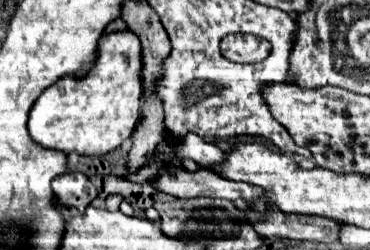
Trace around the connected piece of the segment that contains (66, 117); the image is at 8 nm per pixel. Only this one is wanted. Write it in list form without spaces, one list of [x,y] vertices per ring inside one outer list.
[[[130,30],[102,36],[98,44],[96,60],[84,76],[80,78],[64,76],[58,82],[54,82],[50,88],[46,88],[42,96],[36,100],[28,118],[28,132],[32,140],[44,148],[60,150],[64,154],[76,152],[80,156],[104,156],[116,150],[126,138],[132,136],[140,120],[140,100],[142,100],[140,68],[142,68],[140,40]]]

